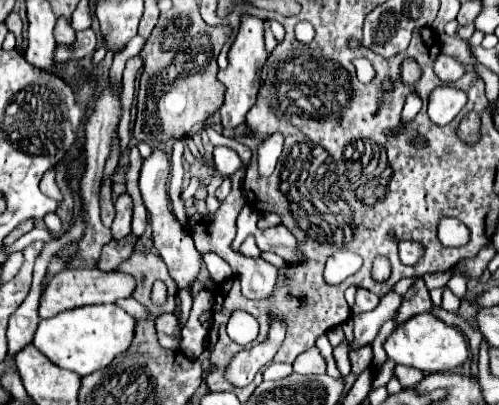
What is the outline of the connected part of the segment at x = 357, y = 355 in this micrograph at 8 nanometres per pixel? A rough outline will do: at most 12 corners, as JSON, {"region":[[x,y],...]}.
{"region":[[372,348],[350,352],[352,372],[360,374],[372,364]]}

